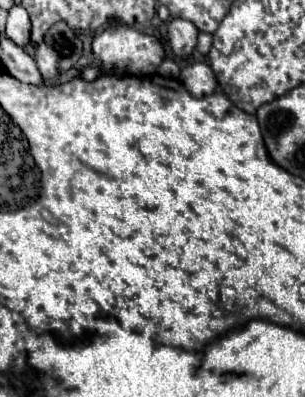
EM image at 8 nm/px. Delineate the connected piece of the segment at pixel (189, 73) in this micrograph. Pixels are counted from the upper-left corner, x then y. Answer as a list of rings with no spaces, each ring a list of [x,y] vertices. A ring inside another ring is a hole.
[[[194,63],[182,69],[180,73],[182,83],[194,97],[204,97],[210,95],[216,89],[216,75],[210,65],[206,63]]]

